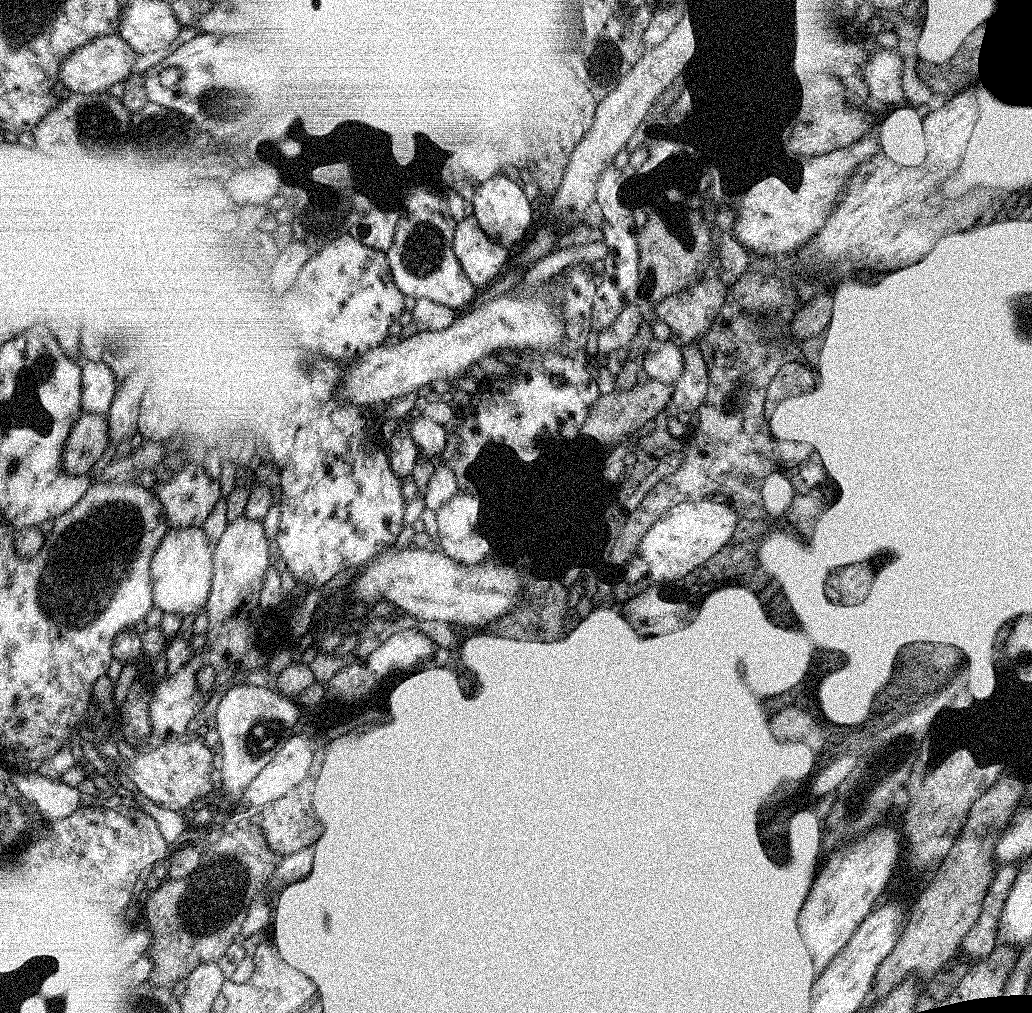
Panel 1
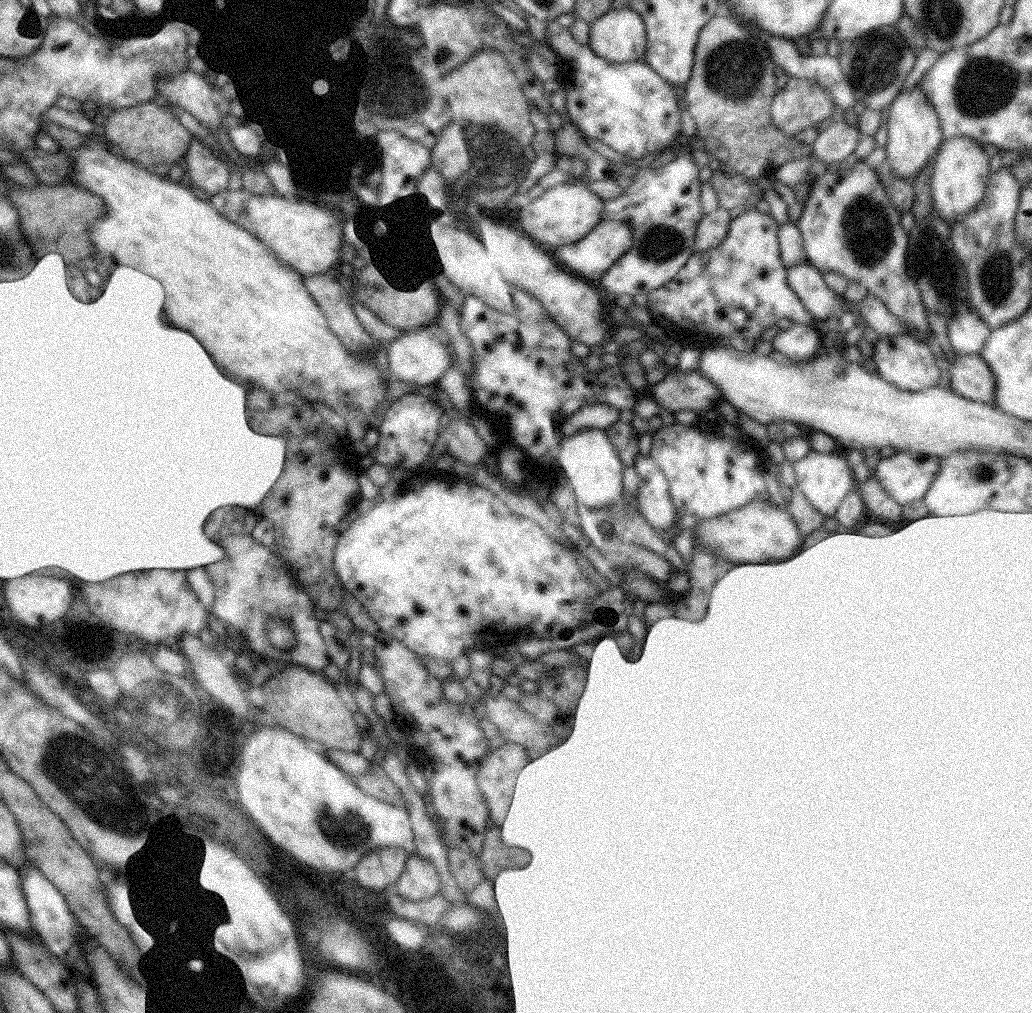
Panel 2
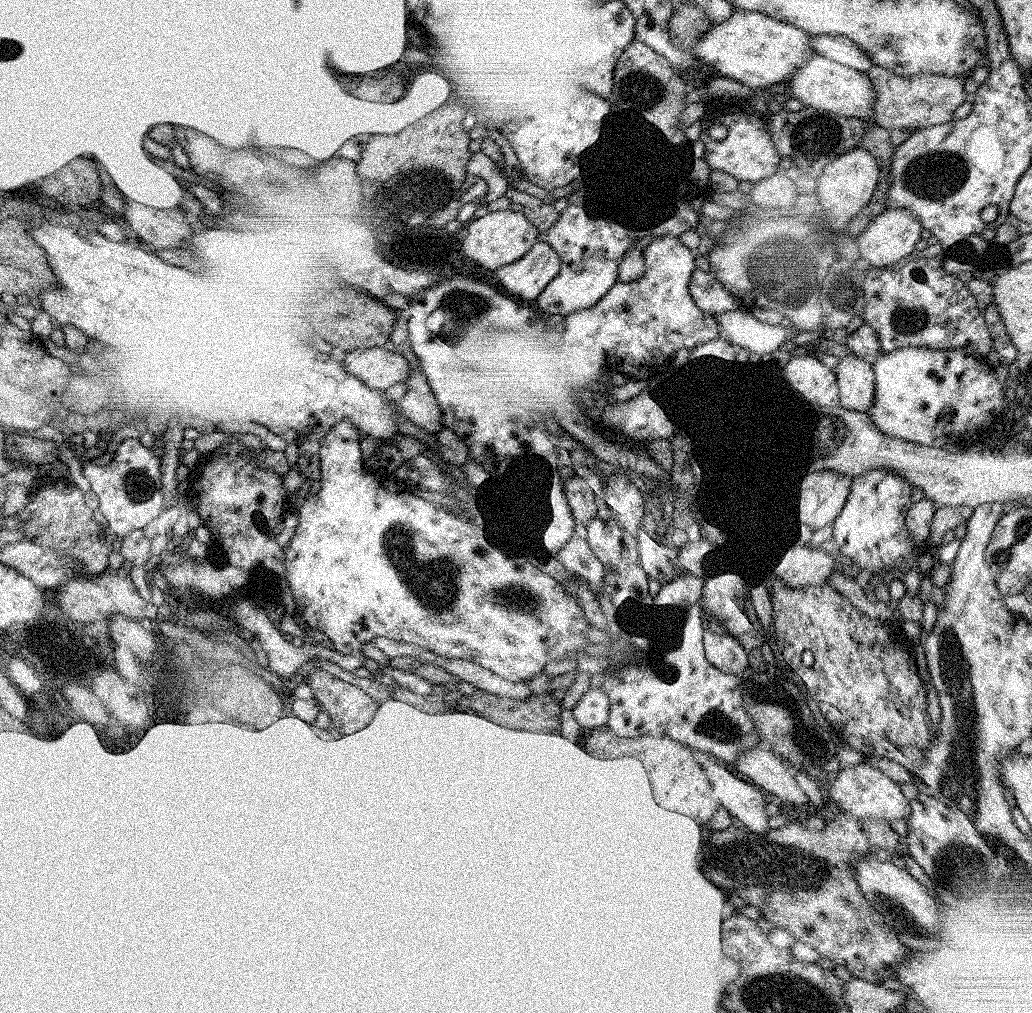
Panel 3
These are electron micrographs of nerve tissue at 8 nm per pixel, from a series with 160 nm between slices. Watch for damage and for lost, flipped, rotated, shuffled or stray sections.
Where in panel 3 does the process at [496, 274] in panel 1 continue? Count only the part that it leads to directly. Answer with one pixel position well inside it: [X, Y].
[527, 278]

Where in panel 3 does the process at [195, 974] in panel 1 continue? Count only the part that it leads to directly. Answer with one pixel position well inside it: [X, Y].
[873, 1002]

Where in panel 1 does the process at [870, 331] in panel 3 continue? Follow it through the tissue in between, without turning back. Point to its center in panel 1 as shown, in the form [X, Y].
[98, 386]

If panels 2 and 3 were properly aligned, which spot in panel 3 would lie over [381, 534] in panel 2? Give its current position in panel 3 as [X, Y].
[311, 538]

